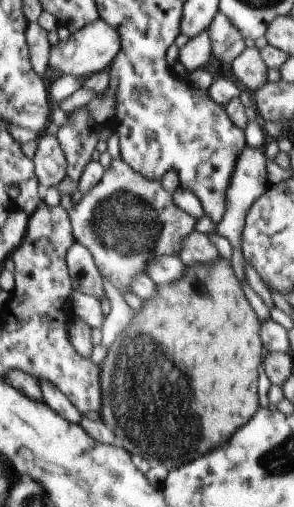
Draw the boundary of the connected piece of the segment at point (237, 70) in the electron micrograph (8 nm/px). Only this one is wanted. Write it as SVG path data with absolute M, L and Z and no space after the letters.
M246 47L246 50L231 62L233 74L252 92L267 83L268 68L261 50L256 47Z

